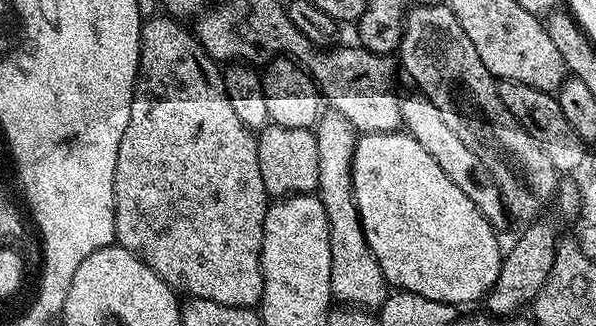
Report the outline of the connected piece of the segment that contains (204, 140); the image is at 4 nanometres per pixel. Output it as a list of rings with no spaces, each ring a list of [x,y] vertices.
[[[162,16],[163,18],[148,17],[143,24],[141,32],[141,40],[139,41],[139,74],[135,78],[135,95],[133,96],[133,104],[129,112],[129,128],[125,128],[125,136],[121,136],[121,148],[117,148],[117,172],[113,176],[113,192],[115,193],[115,242],[124,246],[129,252],[137,255],[144,264],[153,272],[157,272],[157,276],[161,276],[161,280],[165,280],[172,290],[183,296],[192,298],[204,298],[205,300],[213,300],[217,304],[225,304],[226,306],[246,306],[248,308],[258,307],[259,298],[263,295],[263,269],[261,268],[261,248],[263,247],[263,225],[265,224],[265,216],[269,205],[269,195],[265,188],[265,180],[261,180],[261,164],[257,164],[257,144],[258,137],[245,124],[241,124],[241,119],[237,117],[237,112],[233,112],[233,104],[229,104],[229,96],[225,92],[225,84],[223,83],[223,70],[220,63],[214,58],[210,58],[206,48],[200,44],[198,38],[190,29],[187,30],[182,21],[176,20],[171,16]]]

